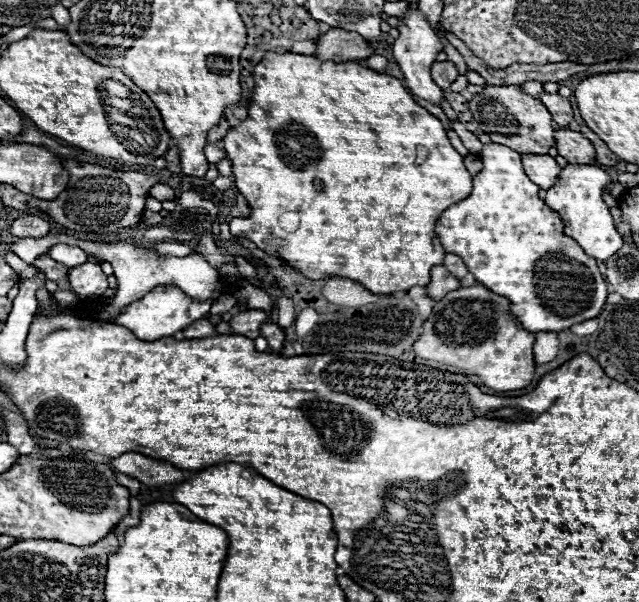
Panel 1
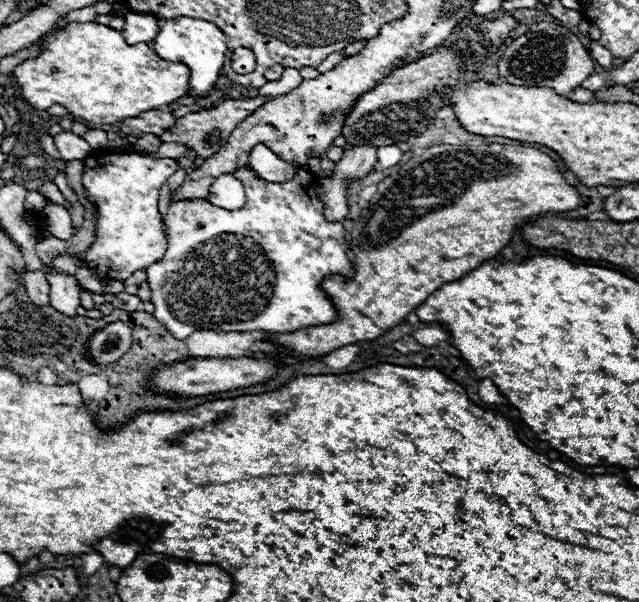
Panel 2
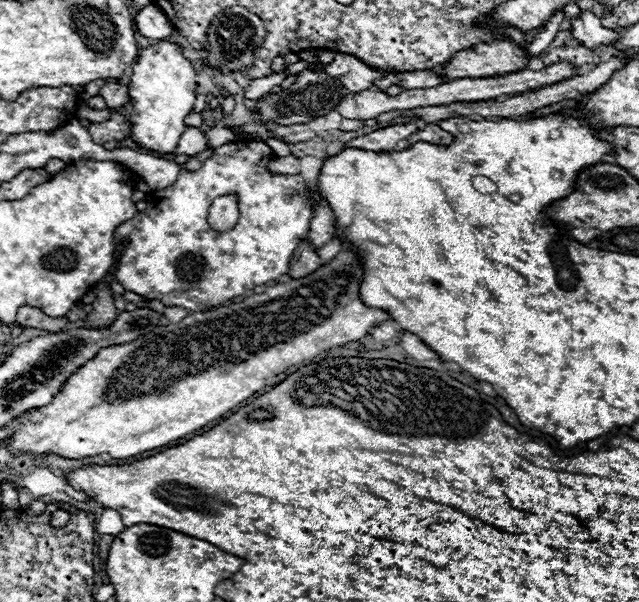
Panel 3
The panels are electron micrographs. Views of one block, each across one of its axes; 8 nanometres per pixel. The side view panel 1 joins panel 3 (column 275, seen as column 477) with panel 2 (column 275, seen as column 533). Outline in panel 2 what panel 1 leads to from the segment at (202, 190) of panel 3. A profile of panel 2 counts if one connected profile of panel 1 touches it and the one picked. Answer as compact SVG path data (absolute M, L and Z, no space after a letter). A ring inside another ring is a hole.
M296 166L296 176L292 180L286 180L286 182L268 182L268 180L262 180L260 176L256 176L256 172L252 172L250 168L236 168L232 172L246 188L246 204L242 210L222 210L218 206L212 206L210 202L206 200L178 200L174 202L170 208L168 208L168 214L166 214L166 238L168 238L168 248L164 252L164 256L152 264L152 268L146 270L148 278L148 286L150 286L150 292L152 292L152 298L150 302L156 306L154 310L154 318L158 322L162 322L168 332L178 338L178 340L184 340L188 338L192 332L196 330L216 330L216 332L250 332L250 330L264 330L264 332L294 332L298 328L304 328L304 326L318 326L318 324L328 324L336 318L336 312L334 312L334 306L332 302L324 296L324 292L320 290L320 282L324 276L328 274L344 274L344 276L350 276L352 274L352 266L350 266L350 260L348 260L348 246L344 244L344 226L342 224L328 224L326 218L322 216L322 200L318 196L318 180L314 174L310 174L308 170L304 170L302 166ZM238 238L252 238L260 248L242 248L238 244Z

